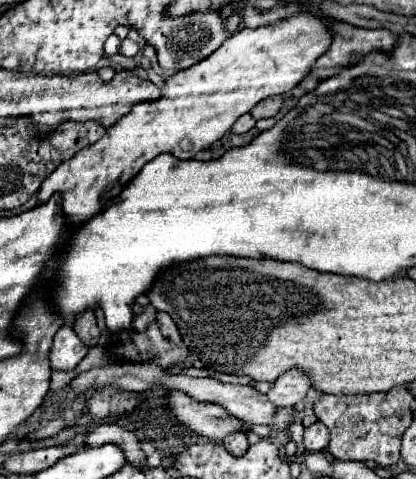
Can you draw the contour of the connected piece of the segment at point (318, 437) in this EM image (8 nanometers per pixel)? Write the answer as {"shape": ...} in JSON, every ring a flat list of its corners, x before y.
{"shape":[[317,421,315,425,305,429,305,447,307,447,307,451,325,451,327,445,329,445,329,431,321,421]]}

